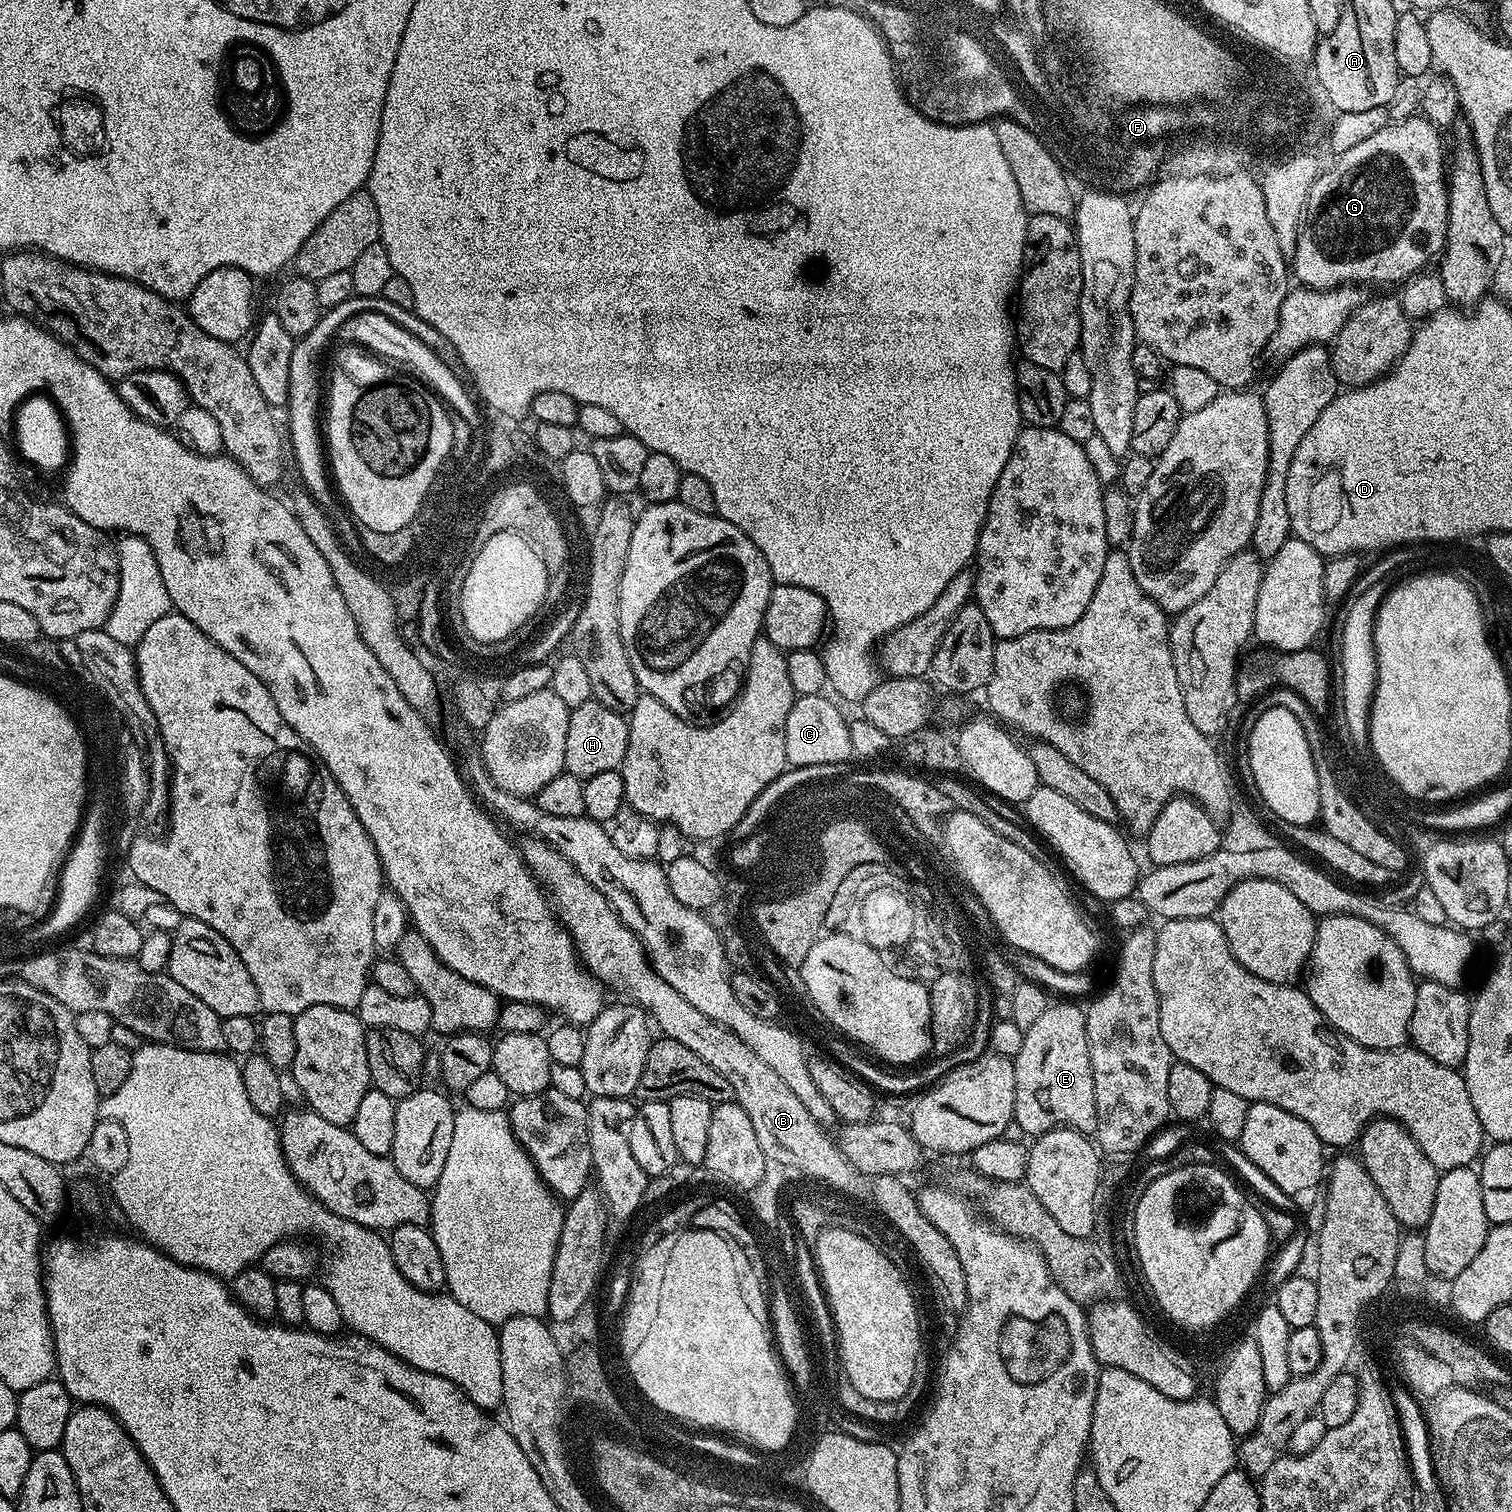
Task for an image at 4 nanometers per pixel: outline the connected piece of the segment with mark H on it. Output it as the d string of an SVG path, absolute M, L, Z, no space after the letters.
M597 700L582 702L582 706L573 708L568 713L564 771L586 781L605 770L617 770L626 758L627 745L628 721L621 713L602 706L602 702Z

